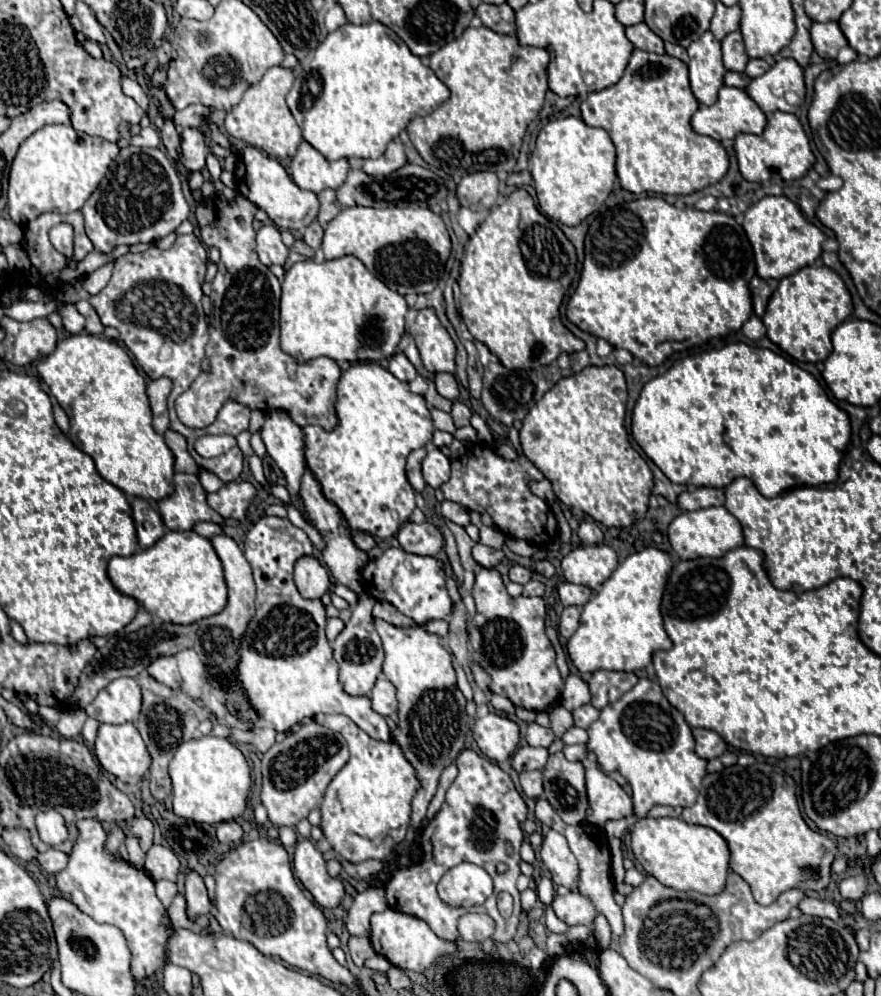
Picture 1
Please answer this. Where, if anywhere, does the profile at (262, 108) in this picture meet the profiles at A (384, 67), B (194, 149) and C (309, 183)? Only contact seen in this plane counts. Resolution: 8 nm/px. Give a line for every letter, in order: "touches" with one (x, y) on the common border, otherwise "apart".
A: touches (289, 108)
B: apart
C: touches (295, 151)

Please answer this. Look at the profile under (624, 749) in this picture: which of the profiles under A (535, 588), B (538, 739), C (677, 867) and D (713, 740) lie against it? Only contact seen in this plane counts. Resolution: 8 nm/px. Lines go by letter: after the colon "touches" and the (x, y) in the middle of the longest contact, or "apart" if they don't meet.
A: apart
B: apart
C: touches (635, 822)
D: touches (694, 747)

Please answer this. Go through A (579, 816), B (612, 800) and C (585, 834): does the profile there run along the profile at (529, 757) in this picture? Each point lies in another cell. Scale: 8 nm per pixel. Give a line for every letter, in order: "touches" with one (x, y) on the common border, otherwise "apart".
A: touches (546, 762)
B: apart
C: apart

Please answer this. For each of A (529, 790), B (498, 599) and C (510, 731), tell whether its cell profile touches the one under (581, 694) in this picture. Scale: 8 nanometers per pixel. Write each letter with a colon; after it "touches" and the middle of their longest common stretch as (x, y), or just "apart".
A: apart
B: touches (561, 692)
C: apart

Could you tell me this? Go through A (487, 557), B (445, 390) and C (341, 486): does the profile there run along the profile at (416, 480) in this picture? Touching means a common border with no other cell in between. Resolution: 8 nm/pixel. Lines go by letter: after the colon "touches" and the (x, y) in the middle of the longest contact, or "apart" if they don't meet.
A: apart
B: apart
C: touches (405, 471)

